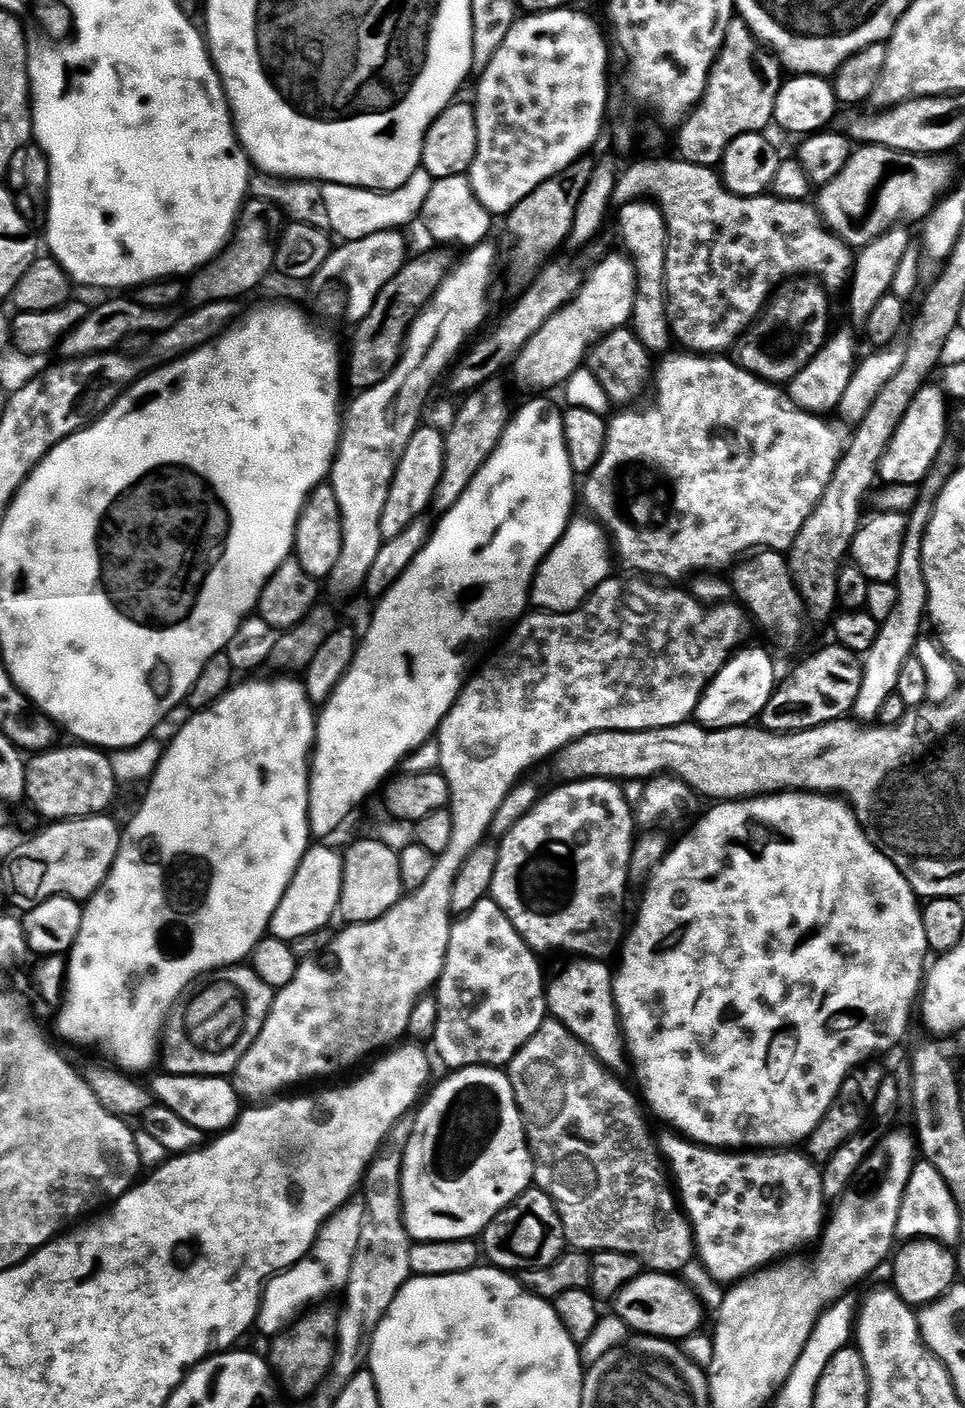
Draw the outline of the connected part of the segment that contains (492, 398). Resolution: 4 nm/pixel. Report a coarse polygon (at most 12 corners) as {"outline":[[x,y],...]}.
{"outline":[[478,388],[444,434],[445,514],[512,416],[504,390]]}

